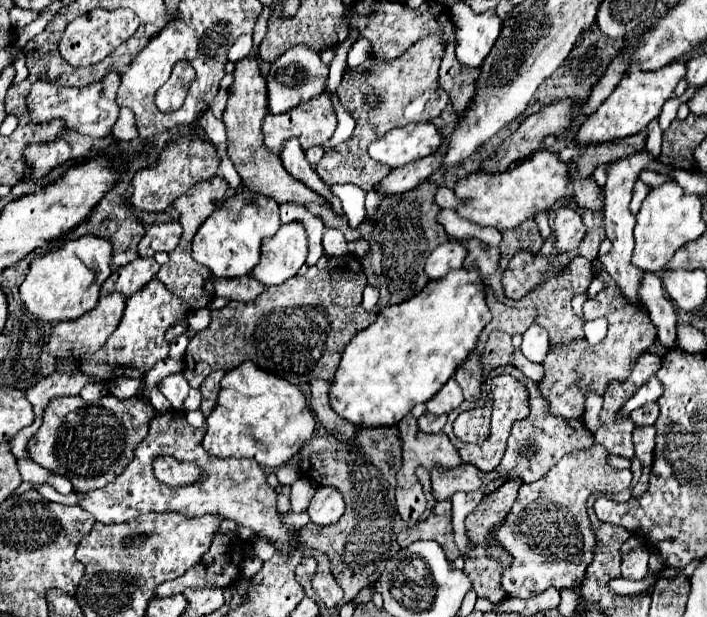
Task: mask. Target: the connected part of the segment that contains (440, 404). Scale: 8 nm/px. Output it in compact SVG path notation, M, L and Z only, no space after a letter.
M452 379L448 381L448 385L444 385L444 389L436 397L432 397L432 401L426 403L426 407L434 415L448 415L456 407L460 407L462 401L464 397L460 393L460 385L456 385L456 381Z

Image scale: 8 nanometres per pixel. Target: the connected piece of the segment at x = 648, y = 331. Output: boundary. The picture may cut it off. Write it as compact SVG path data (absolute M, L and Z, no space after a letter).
M606 285L596 297L584 303L584 317L608 319L608 335L600 345L588 345L586 341L572 341L564 349L550 349L544 361L544 381L538 385L542 395L550 401L552 413L564 419L580 419L584 413L584 389L594 389L600 395L608 389L612 381L626 381L632 373L636 359L648 351L656 341L656 327L652 325L648 313L630 303L616 285Z

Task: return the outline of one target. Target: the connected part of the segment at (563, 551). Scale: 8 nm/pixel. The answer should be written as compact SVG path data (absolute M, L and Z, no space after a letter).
M592 445L586 451L564 455L546 477L524 483L506 521L490 535L514 557L502 575L504 591L510 597L536 597L548 587L556 587L558 591L580 587L596 547L596 535L586 513L586 499L594 493L620 493L630 487L630 481L630 469L610 467L608 451Z

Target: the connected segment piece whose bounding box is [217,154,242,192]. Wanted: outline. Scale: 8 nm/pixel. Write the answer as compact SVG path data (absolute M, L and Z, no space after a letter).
M227 154L221 156L221 162L217 175L224 177L229 183L230 188L235 192L238 190L242 183L240 176L238 175Z

